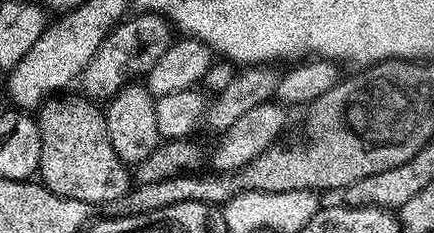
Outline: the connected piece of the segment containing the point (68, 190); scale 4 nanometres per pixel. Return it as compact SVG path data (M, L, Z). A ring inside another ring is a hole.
M54 102L43 103L36 116L38 129L42 135L37 175L41 183L46 185L46 189L66 200L79 200L95 206L111 204L129 196L132 191L132 172L128 165L118 157L116 150L112 150L103 109L94 102L86 102L90 104L82 104L79 107L72 104L50 103Z

